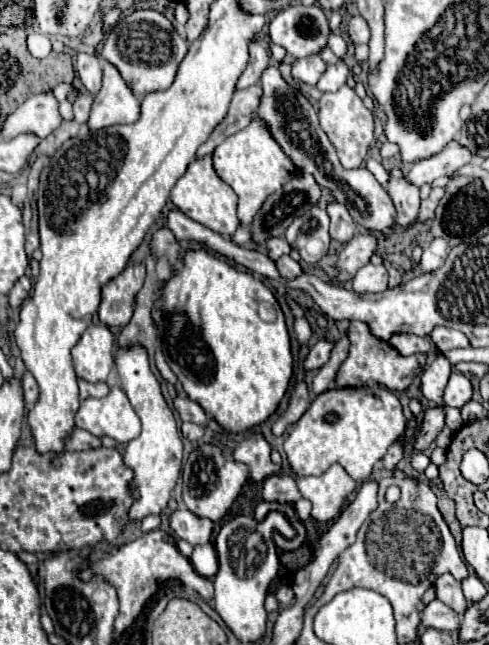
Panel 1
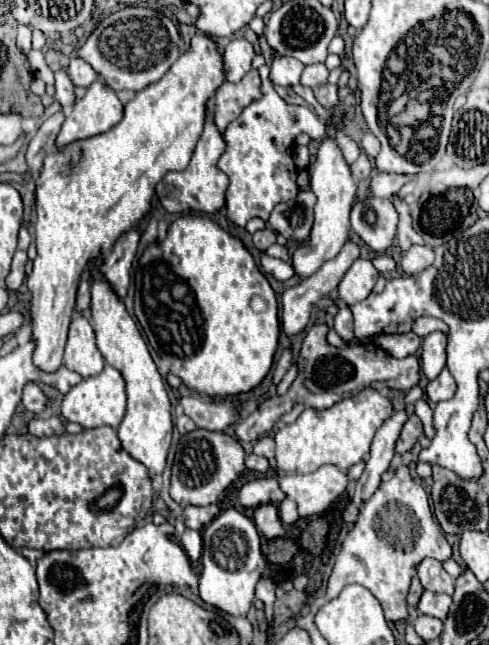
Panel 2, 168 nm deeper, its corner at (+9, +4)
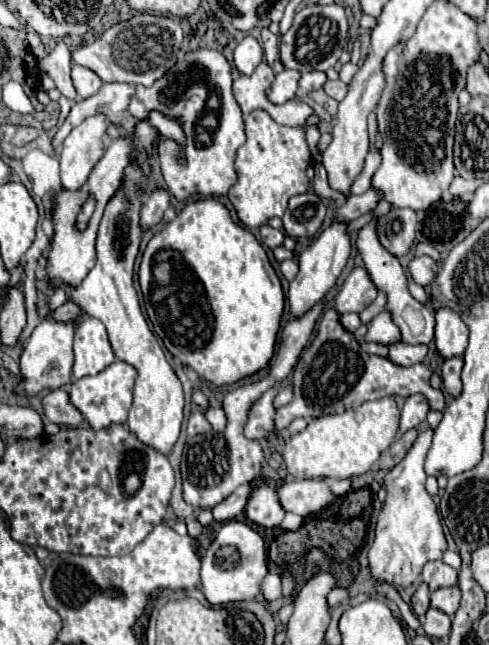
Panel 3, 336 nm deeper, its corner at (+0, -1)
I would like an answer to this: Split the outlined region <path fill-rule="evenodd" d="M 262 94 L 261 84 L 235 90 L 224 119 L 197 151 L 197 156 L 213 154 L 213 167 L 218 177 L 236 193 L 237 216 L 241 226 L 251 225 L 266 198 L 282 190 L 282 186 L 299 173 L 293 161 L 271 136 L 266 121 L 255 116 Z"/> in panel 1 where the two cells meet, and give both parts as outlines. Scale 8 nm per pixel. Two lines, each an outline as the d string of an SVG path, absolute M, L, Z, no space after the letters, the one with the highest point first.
M261 84L235 90L224 119L214 128L210 137L200 145L197 156L213 154L216 147L219 147L227 137L246 129L255 117L262 94Z
M258 116L252 118L246 129L227 137L216 147L213 151L213 167L218 177L230 185L238 197L237 216L241 226L251 225L266 198L282 190L282 186L299 173L293 161L283 153L280 144L271 136L266 121Z

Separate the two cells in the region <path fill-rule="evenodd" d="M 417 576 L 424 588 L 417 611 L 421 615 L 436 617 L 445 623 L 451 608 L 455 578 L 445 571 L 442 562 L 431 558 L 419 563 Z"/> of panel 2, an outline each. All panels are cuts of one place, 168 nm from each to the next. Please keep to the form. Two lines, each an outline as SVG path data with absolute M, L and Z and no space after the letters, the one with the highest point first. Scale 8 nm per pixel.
M428 558L421 561L417 566L417 576L424 590L449 596L454 594L456 580L445 571L442 562L438 560Z
M424 590L416 609L421 615L436 617L436 619L445 623L446 617L448 617L449 614L449 609L451 608L451 602L452 596Z

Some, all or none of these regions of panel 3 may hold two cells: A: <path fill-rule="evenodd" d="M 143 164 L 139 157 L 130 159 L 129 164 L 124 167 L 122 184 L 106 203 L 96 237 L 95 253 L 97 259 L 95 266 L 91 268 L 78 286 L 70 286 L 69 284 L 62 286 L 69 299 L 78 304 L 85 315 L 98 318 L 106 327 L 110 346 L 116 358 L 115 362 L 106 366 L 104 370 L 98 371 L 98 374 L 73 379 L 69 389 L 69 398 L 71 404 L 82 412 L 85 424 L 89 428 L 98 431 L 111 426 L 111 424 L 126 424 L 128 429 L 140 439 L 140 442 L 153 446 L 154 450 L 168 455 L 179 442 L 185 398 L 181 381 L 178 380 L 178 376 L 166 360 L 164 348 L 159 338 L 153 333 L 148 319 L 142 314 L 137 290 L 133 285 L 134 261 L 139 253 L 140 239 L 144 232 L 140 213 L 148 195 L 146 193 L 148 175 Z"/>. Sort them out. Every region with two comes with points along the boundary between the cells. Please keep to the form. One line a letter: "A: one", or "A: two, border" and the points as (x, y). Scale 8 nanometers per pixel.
A: two, border (116, 359), (127, 361), (136, 370), (132, 388), (132, 400), (126, 423)

